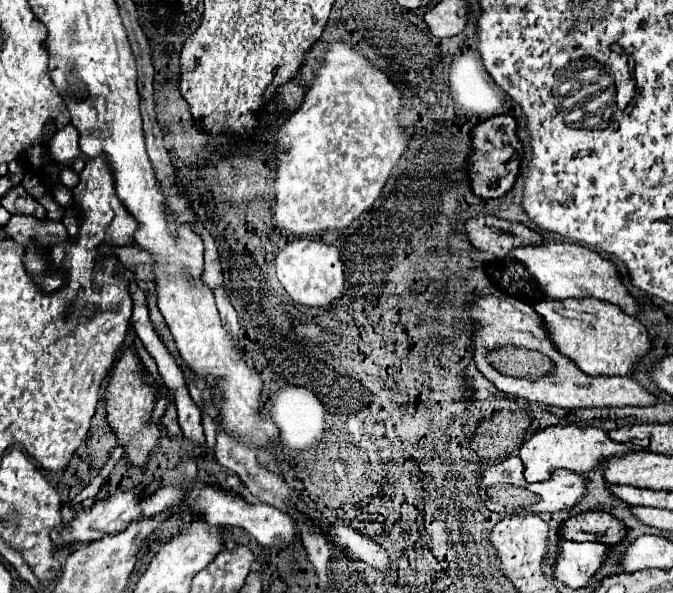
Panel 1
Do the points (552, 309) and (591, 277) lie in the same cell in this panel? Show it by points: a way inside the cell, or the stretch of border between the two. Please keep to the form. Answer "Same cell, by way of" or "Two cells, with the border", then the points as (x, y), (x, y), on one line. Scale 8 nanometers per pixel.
Two cells, with the border (548, 298), (558, 300), (596, 298), (596, 300), (603, 300), (604, 302), (619, 306), (626, 314), (639, 317)

